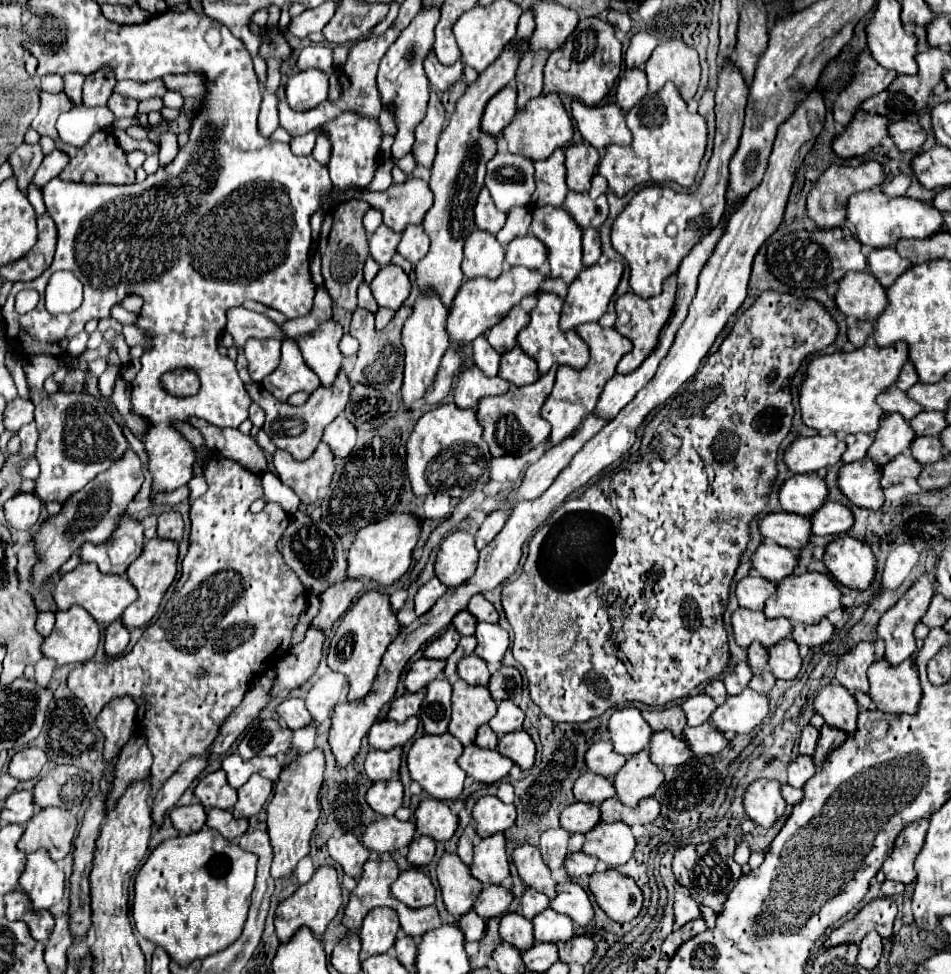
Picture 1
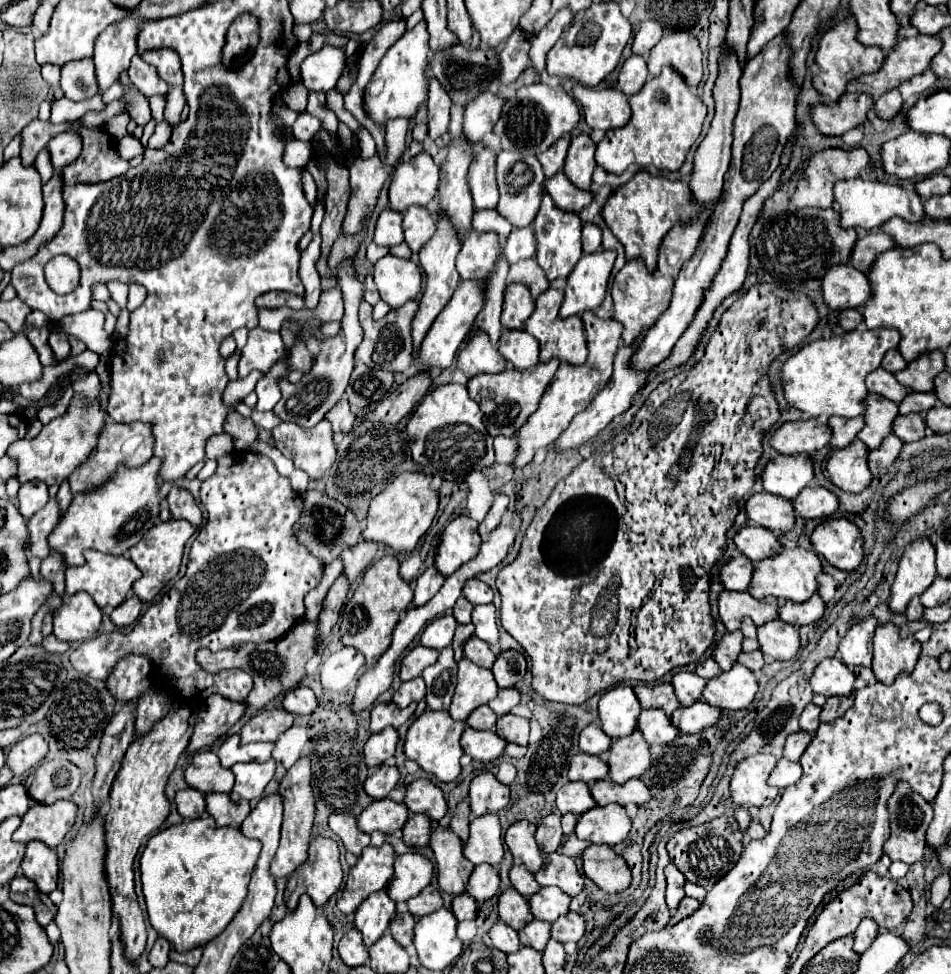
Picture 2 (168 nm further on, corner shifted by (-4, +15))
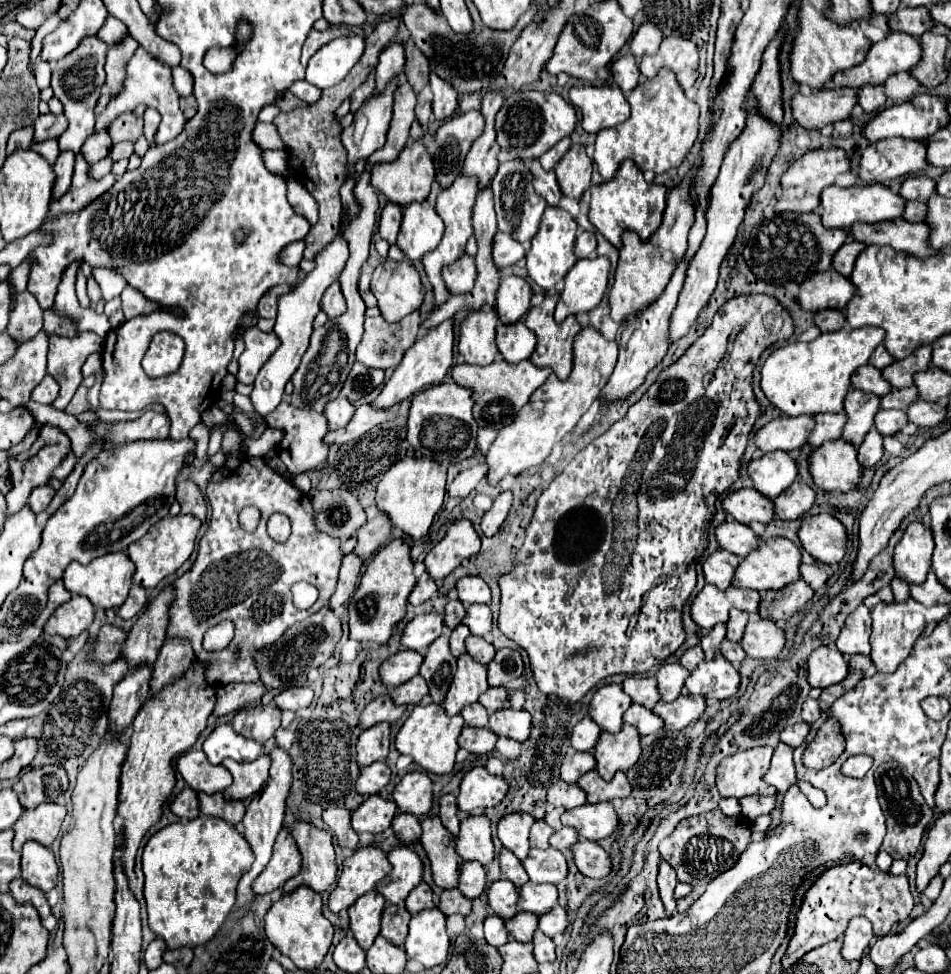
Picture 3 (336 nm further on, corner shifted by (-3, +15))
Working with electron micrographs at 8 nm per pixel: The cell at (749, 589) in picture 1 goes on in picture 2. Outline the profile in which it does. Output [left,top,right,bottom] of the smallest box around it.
[718,553,752,591]

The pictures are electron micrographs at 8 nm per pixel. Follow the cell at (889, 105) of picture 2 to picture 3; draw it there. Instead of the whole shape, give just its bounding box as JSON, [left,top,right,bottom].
[859,85,887,113]

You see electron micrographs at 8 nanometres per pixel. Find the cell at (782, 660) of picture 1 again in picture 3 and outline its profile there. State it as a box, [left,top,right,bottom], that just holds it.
[741,617,785,659]

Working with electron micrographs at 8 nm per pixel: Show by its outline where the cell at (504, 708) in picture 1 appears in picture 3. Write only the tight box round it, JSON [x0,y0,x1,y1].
[479,687,509,715]

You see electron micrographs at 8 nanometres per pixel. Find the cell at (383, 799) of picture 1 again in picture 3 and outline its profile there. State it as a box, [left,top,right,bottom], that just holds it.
[357,761,391,797]

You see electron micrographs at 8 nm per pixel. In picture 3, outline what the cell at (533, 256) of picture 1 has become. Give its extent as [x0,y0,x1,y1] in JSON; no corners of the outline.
[495,233,525,269]

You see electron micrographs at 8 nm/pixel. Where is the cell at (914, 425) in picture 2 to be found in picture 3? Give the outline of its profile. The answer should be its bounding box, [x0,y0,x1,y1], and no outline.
[875,411,907,437]

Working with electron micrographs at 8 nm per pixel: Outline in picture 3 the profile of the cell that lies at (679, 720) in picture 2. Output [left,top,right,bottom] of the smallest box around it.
[653,695,705,731]

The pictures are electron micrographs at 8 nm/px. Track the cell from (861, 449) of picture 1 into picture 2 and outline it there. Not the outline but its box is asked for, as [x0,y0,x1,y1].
[828,415,864,447]

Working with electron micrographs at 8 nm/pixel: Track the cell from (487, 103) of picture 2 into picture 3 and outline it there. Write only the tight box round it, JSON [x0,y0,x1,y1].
[433,111,485,187]

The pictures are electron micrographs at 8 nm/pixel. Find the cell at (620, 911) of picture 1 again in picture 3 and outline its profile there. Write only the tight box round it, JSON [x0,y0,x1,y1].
[571,839,611,879]

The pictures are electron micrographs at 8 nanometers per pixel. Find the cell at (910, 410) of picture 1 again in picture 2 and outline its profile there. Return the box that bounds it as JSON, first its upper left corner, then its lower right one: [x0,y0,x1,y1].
[866,369,906,403]

